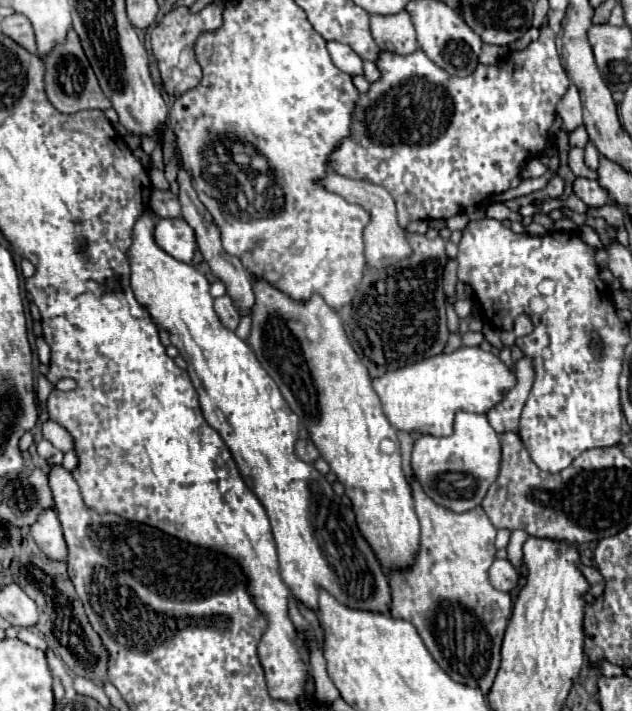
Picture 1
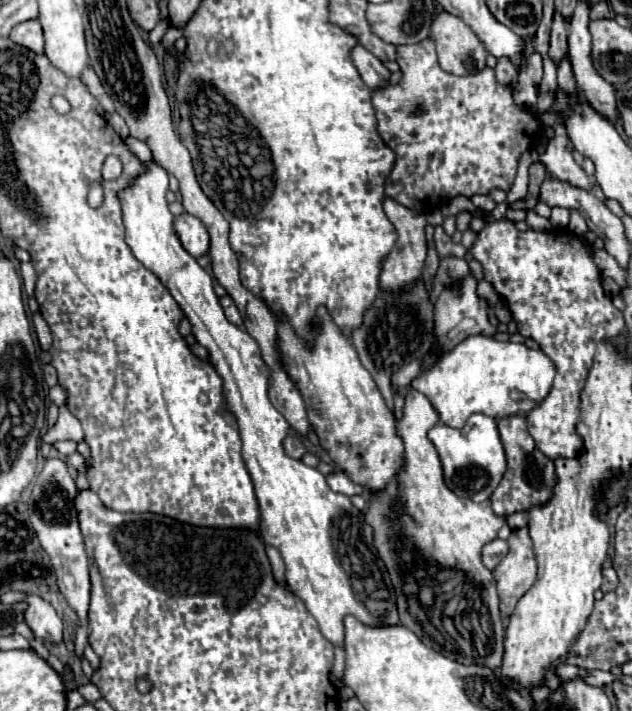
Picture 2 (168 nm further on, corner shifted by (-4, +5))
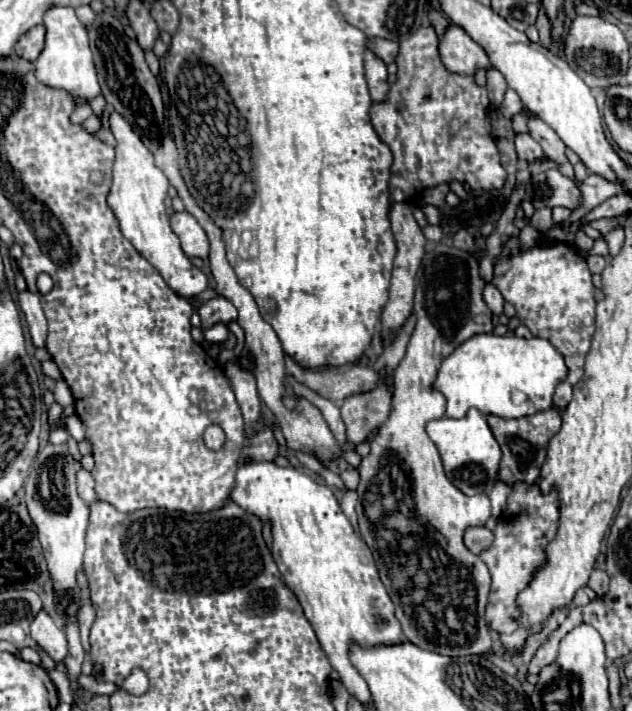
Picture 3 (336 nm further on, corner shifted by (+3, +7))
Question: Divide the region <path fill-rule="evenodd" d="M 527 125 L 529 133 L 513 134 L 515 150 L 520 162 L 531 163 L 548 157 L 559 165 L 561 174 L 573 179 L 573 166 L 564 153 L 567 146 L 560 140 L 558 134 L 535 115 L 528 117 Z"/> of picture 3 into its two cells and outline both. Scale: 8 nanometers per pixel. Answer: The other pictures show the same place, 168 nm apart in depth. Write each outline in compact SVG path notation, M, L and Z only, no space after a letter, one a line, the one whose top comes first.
M535 115L528 117L527 125L530 136L540 144L545 157L552 159L553 162L559 165L561 174L573 179L573 166L569 160L567 160L567 156L564 153L567 146L560 140L558 134L556 134L546 122L540 120L540 118Z
M515 133L515 150L522 163L531 163L545 158L544 151L529 133Z

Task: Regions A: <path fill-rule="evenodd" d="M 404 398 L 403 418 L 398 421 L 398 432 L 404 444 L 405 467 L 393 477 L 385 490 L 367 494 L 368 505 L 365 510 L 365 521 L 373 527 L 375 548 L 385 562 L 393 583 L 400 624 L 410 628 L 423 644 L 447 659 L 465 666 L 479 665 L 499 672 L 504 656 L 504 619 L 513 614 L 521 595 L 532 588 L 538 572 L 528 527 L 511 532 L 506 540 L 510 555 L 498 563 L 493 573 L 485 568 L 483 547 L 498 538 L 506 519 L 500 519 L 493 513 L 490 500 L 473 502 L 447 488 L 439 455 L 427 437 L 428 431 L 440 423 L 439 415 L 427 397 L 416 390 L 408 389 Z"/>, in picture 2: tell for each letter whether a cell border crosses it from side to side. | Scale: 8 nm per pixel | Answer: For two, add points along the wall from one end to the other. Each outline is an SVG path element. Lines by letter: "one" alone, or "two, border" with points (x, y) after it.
A: two, border (492, 573), (499, 598), (500, 616), (503, 619)

